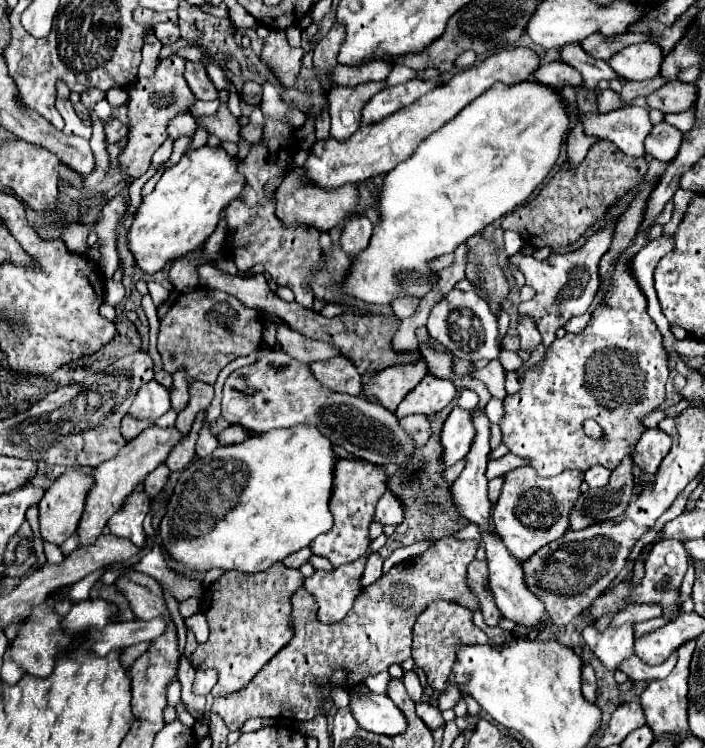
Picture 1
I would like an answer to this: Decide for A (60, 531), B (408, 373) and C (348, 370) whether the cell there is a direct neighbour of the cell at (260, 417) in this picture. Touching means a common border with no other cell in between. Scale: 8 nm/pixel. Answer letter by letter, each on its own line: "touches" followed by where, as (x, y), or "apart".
A: apart
B: touches (386, 408)
C: touches (326, 387)

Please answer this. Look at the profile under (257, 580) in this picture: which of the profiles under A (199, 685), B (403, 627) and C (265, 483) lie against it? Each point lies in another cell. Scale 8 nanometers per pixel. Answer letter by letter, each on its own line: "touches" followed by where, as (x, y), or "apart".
A: touches (215, 670)
B: touches (275, 653)
C: touches (253, 572)

